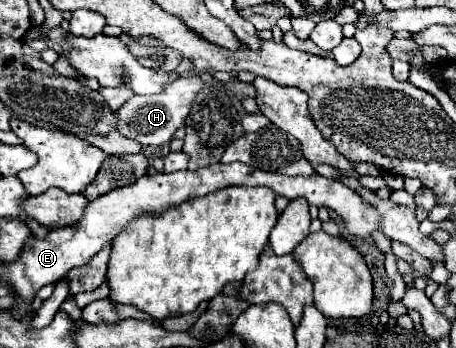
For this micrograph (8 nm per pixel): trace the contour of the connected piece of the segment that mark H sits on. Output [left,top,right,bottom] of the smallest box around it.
[115,75,205,147]

